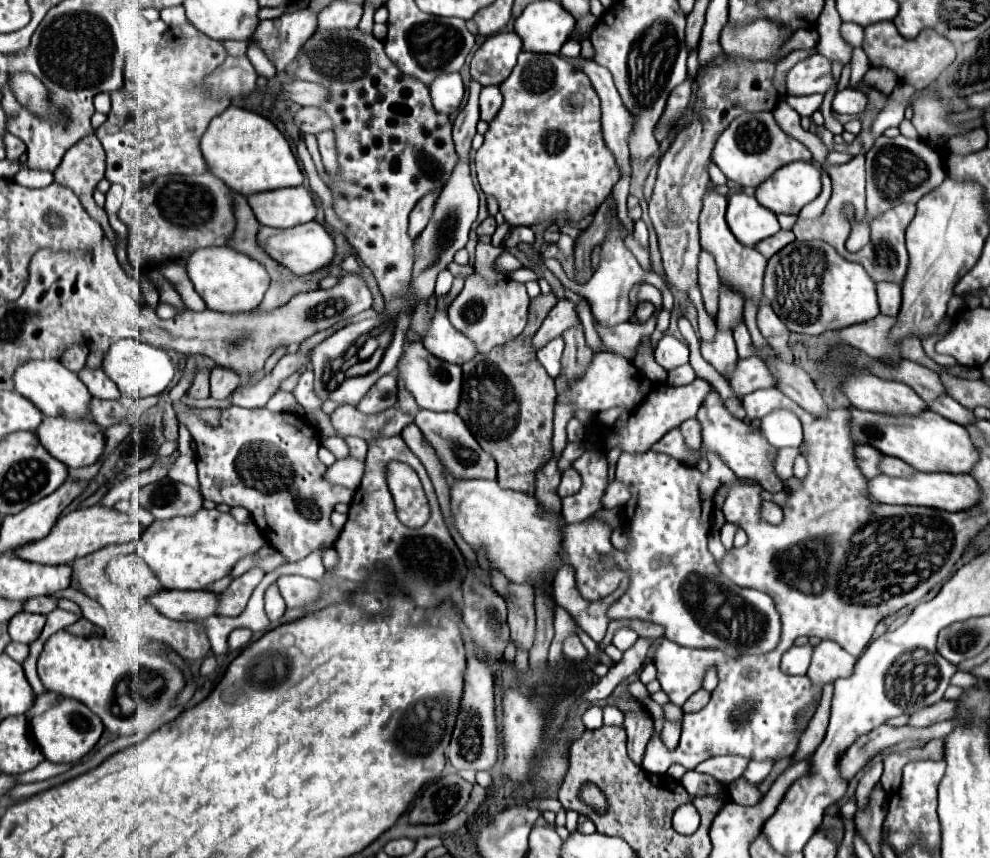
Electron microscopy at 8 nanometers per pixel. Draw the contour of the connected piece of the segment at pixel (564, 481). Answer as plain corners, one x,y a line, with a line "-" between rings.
567,468
563,472
563,476
561,476
561,484
559,484
557,494
561,498
565,498
565,496
571,496
571,494
577,494
579,488
581,488
581,476
579,476
579,472
573,470
573,468

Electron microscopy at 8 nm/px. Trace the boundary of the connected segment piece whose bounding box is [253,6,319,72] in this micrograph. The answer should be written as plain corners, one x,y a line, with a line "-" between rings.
307,6
275,20
261,20
261,28
257,28
253,40
257,40
265,54
275,62
277,72
285,70
287,64
295,60
305,40
317,30
317,16
319,14

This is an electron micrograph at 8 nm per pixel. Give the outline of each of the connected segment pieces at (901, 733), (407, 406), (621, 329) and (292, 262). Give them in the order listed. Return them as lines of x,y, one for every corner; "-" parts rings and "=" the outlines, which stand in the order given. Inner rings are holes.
953,720
933,724
929,728
893,728
887,724
881,724
873,732
867,732
859,736
839,758
839,774
843,780
851,780
867,762
881,750
899,744
903,740
933,740
933,738
943,738
953,730
=
399,382
397,408
389,408
389,410
381,412
381,416
361,416
361,412
357,408
339,406
331,414
331,424
339,436
343,436
343,438
359,436
367,444
371,444
379,436
381,438
399,436
401,430
413,422
413,416
417,414
417,410
419,410
417,402
413,400
413,396
409,396
409,392
405,392
405,388
401,388
401,382
=
657,312
651,316
649,322
645,324
635,324
635,322
623,322
617,326
603,326
597,320
593,320
593,326
601,338
601,342
615,354
621,354
629,358
629,354
635,350
635,346
641,342
641,338
653,334
657,324
=
307,222
307,224
299,224
293,228
267,228
263,226
257,234
259,246
279,264
283,264
285,268
289,268
291,272
297,272
297,276
307,276
313,274
321,268
327,268
333,264
337,248
335,248
335,240
329,234
329,230
319,224
319,222

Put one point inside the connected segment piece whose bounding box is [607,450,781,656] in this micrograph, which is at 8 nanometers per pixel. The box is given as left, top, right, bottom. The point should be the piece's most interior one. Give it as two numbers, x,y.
674,582

